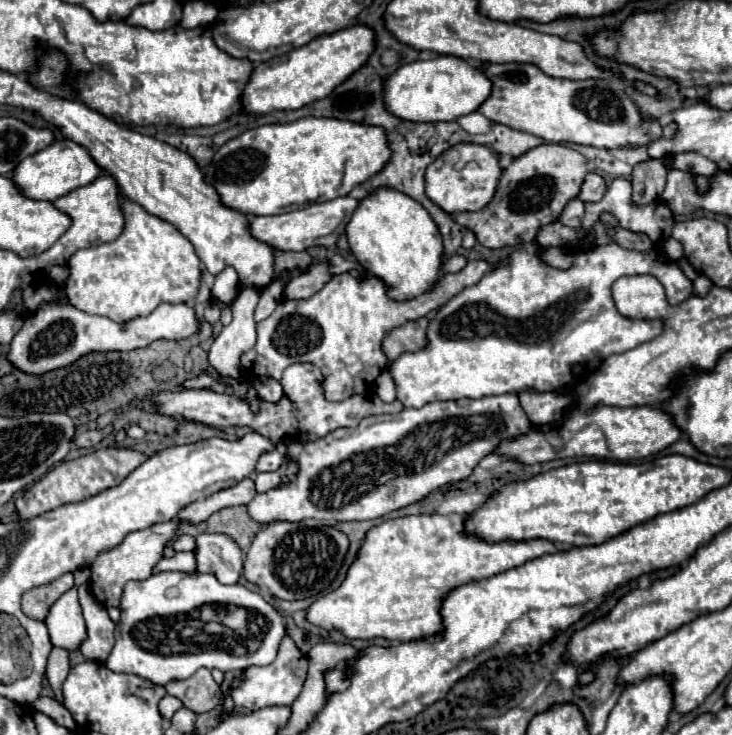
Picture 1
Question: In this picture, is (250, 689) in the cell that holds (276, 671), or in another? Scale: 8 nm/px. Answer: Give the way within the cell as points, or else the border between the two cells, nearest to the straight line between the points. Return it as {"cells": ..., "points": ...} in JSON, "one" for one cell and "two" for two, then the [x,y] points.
{"cells":"one","points":[[268,684]]}

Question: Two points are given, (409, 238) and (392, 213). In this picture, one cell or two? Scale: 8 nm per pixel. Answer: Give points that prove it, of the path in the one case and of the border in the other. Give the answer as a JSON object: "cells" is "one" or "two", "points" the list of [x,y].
{"cells":"one","points":[[400,225]]}

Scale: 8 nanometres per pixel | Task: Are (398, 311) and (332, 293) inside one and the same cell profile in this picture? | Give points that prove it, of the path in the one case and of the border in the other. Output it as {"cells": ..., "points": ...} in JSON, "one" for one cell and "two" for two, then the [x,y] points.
{"cells":"one","points":[[351,299],[343,290]]}

